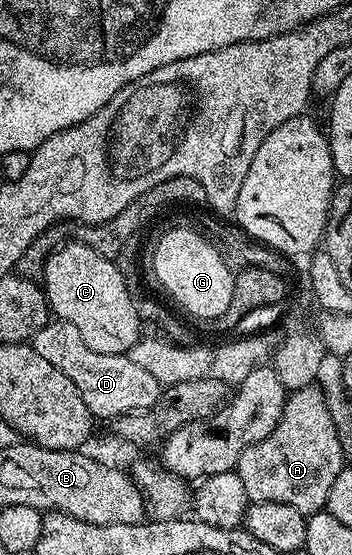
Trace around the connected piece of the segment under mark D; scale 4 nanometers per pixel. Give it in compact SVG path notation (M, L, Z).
M52 319L44 328L37 330L29 343L37 350L37 354L41 354L41 358L57 366L57 370L61 370L61 374L65 374L65 378L77 386L92 417L99 419L100 416L111 422L120 416L130 416L132 412L145 410L159 400L161 386L157 378L151 377L142 366L137 366L130 355L99 354L91 350L82 341L80 331L70 322Z

